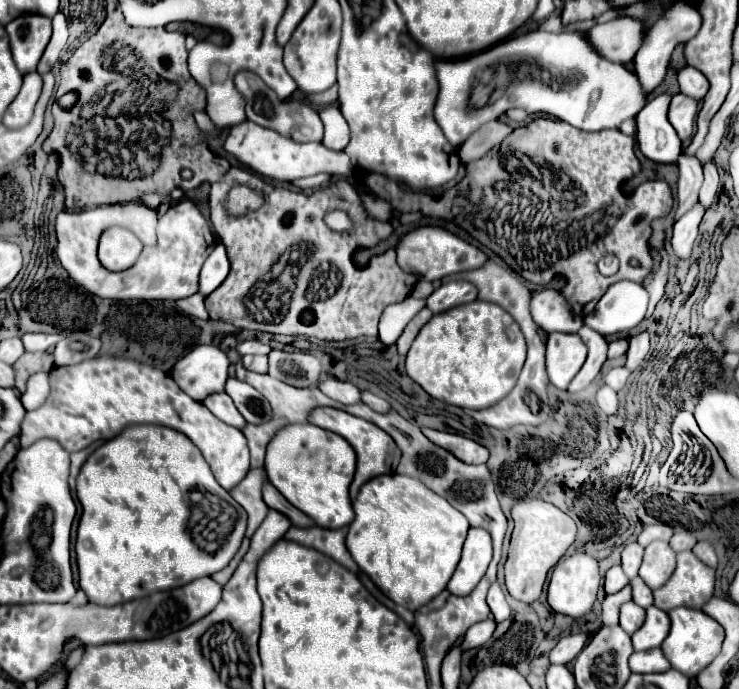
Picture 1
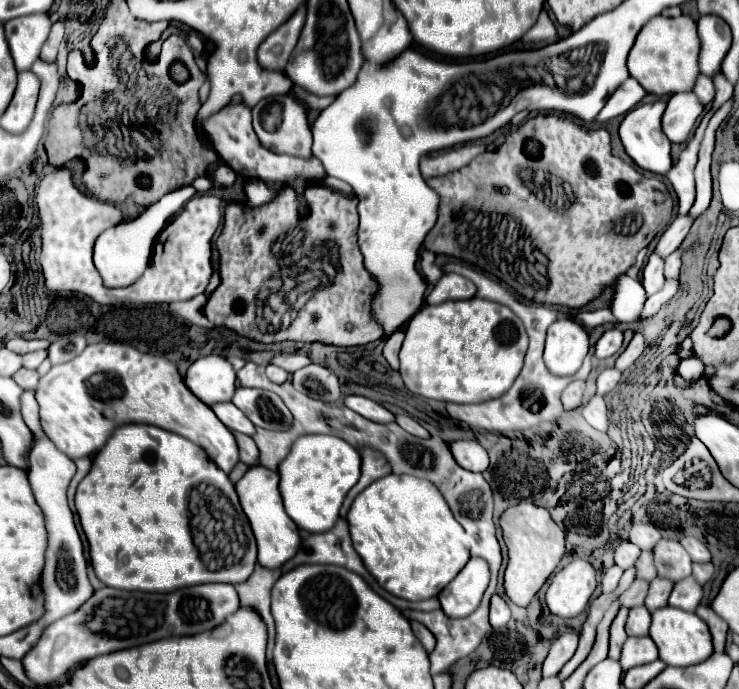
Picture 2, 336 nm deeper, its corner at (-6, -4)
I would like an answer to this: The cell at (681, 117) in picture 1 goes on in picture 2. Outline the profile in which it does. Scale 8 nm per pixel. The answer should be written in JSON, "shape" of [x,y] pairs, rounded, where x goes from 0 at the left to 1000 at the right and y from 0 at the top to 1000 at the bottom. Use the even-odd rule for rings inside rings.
{"shape":[[[939,134],[909,136],[901,154],[901,163],[896,168],[896,189],[904,197],[904,203],[912,209],[928,206],[950,160],[953,154],[947,151]]]}

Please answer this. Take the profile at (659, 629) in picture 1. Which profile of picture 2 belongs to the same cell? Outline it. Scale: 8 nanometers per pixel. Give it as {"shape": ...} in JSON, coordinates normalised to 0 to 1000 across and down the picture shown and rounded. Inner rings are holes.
{"shape":[[[871,923],[871,926],[850,926],[844,932],[844,940],[842,940],[842,952],[839,952],[839,964],[842,964],[842,972],[853,972],[858,967],[869,967],[869,964],[877,964],[877,961],[885,961],[890,955],[890,946],[888,946],[888,938],[882,935],[882,926],[880,923]]]}

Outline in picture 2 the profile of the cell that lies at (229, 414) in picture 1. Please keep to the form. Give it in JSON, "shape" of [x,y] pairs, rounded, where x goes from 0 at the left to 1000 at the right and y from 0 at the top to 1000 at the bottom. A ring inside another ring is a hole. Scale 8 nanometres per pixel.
{"shape":[[[298,583],[298,586],[290,586],[287,589],[290,601],[298,607],[298,612],[314,624],[322,624],[327,630],[336,630],[341,633],[346,627],[344,615],[333,607],[333,601],[327,595],[322,595],[314,583]]]}

